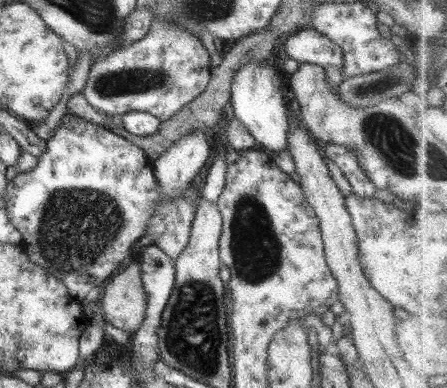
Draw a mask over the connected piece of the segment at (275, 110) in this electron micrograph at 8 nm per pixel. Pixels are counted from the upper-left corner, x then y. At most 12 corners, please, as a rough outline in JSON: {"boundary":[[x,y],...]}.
{"boundary":[[248,62],[231,81],[231,107],[274,157],[288,147],[278,71]]}

